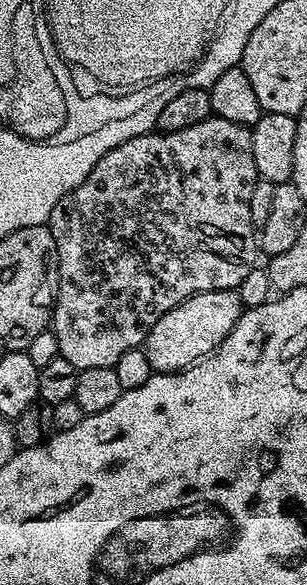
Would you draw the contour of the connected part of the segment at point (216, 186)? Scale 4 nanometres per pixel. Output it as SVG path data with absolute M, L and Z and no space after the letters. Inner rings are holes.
M211 115L203 122L195 122L195 126L187 126L187 130L174 132L158 132L156 130L143 134L139 138L131 138L123 142L123 146L115 146L99 162L95 162L95 170L87 174L87 178L78 188L71 190L51 210L51 218L47 227L55 238L57 247L57 298L53 302L53 318L51 330L55 338L59 338L61 356L71 362L78 370L103 366L113 368L127 350L135 350L144 345L147 334L167 310L179 306L187 298L204 292L227 292L235 290L247 278L247 274L258 263L259 236L251 222L251 190L255 190L259 177L255 170L255 154L251 154L251 131L244 124L227 122L223 118Z

